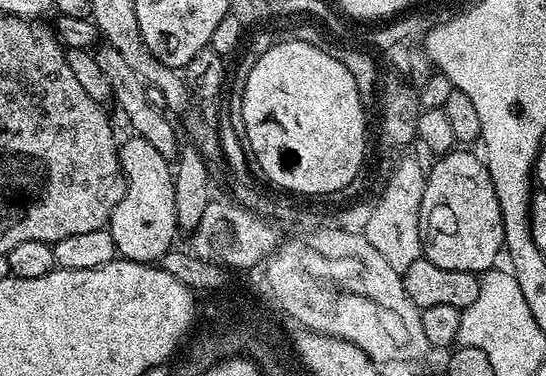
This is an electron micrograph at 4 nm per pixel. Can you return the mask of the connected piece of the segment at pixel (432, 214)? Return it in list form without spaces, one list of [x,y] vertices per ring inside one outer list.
[[[453,150],[443,153],[437,159],[440,161],[427,169],[420,210],[422,256],[434,262],[434,266],[442,266],[442,270],[466,270],[483,274],[497,263],[496,255],[501,255],[504,247],[504,223],[498,194],[494,190],[487,163],[477,156],[472,150]]]

